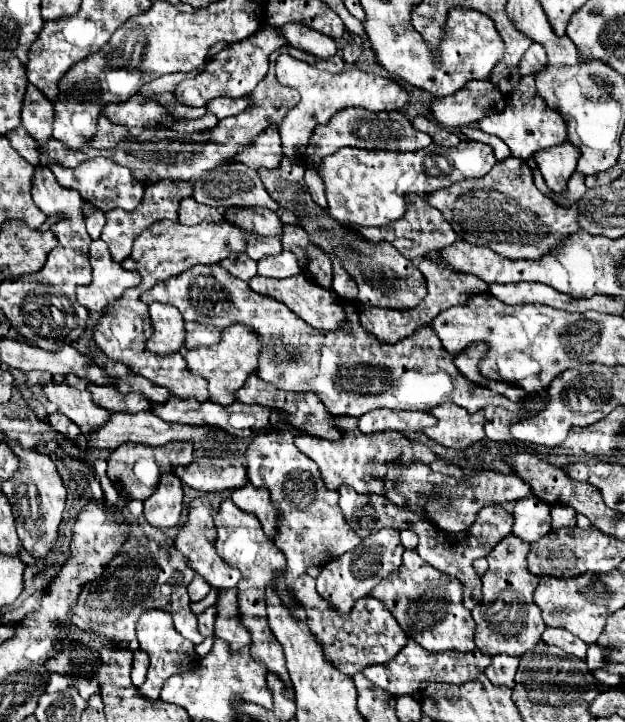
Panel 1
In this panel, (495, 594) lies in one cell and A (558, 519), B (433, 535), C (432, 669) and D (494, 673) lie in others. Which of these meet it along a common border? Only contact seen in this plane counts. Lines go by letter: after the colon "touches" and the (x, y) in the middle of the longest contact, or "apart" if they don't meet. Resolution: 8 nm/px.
A: apart
B: touches (496, 544)
C: touches (483, 652)
D: touches (506, 653)

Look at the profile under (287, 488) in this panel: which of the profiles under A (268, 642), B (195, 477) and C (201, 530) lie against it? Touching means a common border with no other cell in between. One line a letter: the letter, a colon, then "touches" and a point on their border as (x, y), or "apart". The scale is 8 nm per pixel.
A: touches (282, 553)
B: touches (247, 474)
C: apart

